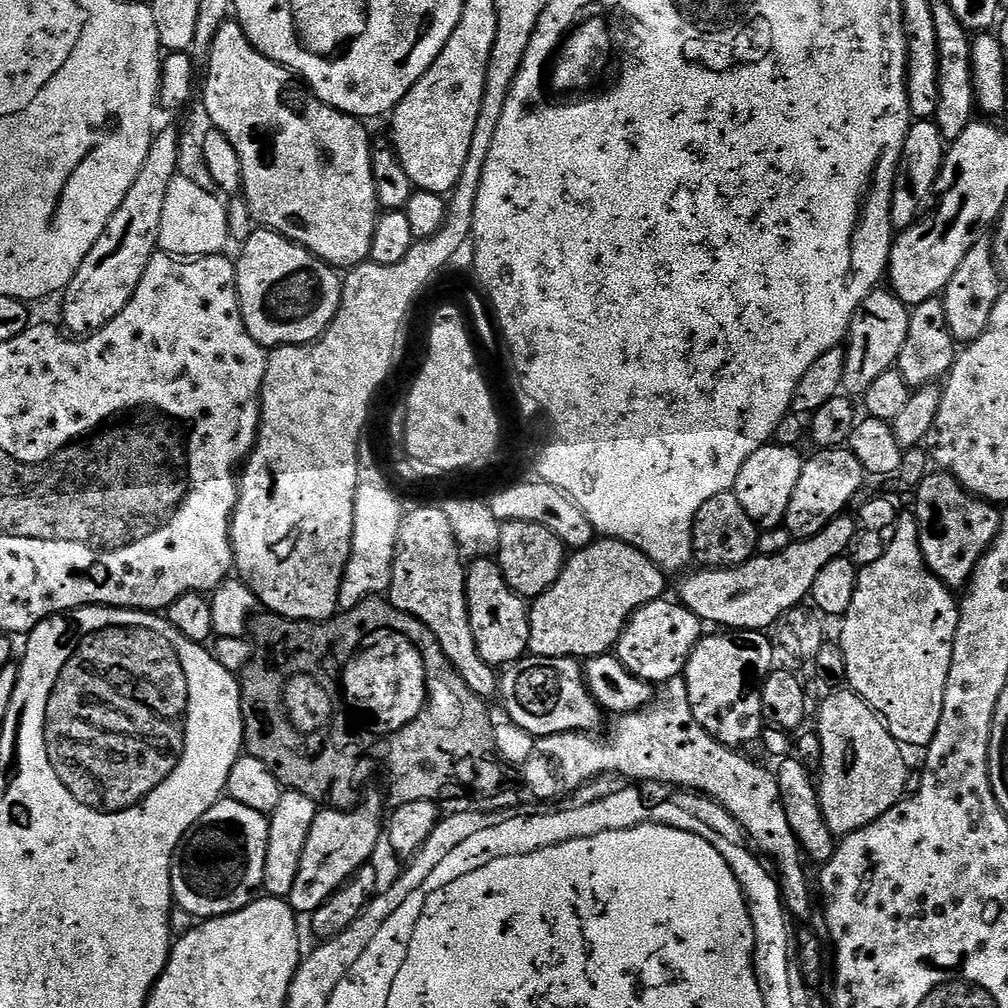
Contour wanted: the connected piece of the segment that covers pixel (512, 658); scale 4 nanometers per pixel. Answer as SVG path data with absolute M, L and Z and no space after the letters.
M492 558L473 559L466 568L464 589L468 595L470 626L474 630L474 642L481 658L493 666L507 666L524 659L530 638L530 604L504 581L499 563Z

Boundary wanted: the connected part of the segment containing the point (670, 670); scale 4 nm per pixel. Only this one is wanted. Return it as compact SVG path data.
M661 598L638 609L628 619L628 625L624 627L620 641L616 643L614 649L615 656L620 659L622 666L626 666L626 670L630 670L630 674L634 674L639 680L648 681L653 686L663 686L683 673L685 666L688 665L690 654L702 635L700 617L695 616L690 609L684 607L683 603L677 602L675 599L673 599L674 601L668 599Z

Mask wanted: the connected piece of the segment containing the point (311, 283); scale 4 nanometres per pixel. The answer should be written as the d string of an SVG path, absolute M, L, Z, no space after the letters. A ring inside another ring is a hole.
M263 226L255 230L257 232L245 242L240 256L235 257L236 285L246 330L250 330L252 337L268 350L282 348L286 344L311 344L324 335L340 308L341 273L282 233L271 232Z

